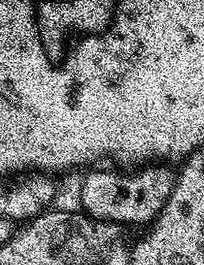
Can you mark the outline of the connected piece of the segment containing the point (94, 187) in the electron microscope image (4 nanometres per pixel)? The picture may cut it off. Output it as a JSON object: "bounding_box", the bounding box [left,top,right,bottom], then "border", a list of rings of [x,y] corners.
{"bounding_box":[81,164,177,227],"border":[[[141,164],[130,174],[124,174],[121,168],[113,168],[117,170],[97,170],[101,168],[93,168],[88,171],[89,174],[81,182],[81,206],[88,217],[94,222],[115,222],[129,226],[148,227],[159,216],[159,212],[163,212],[163,208],[167,204],[167,200],[171,196],[171,188],[175,188],[175,180],[177,179],[174,167],[169,164]]]}

